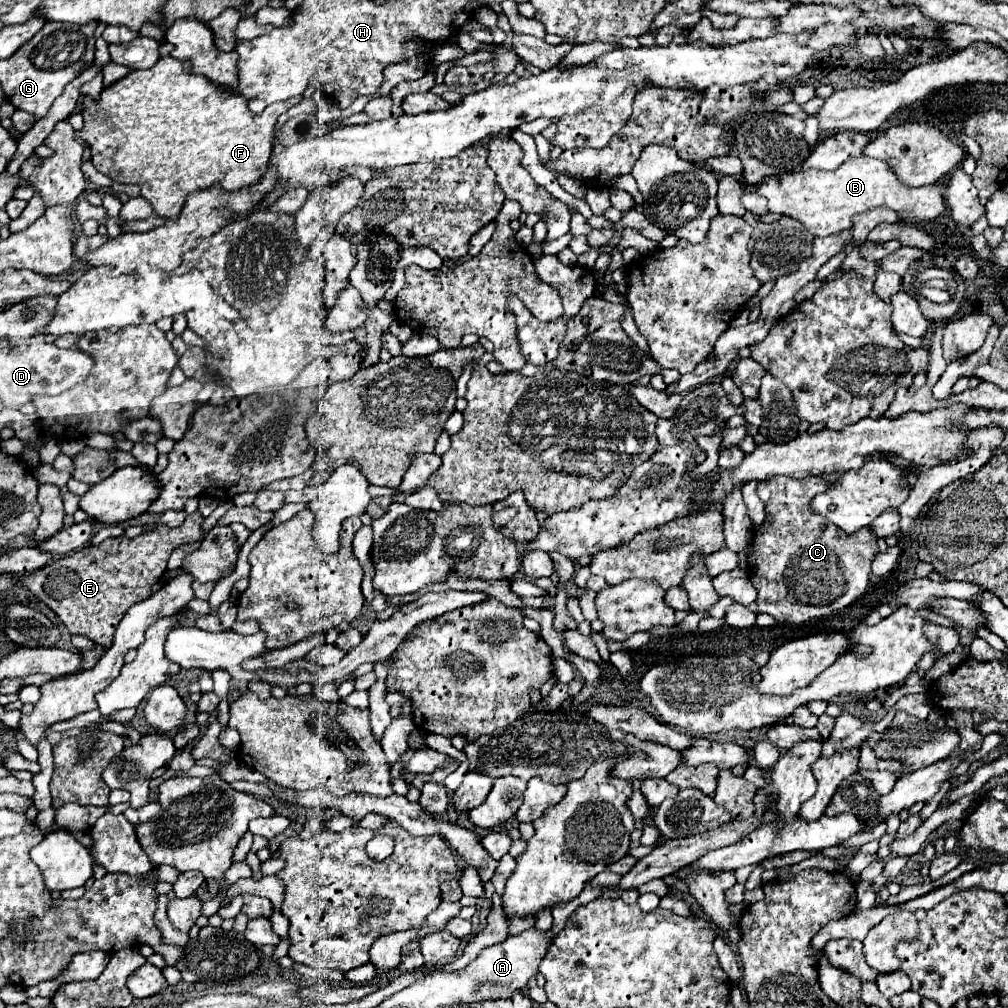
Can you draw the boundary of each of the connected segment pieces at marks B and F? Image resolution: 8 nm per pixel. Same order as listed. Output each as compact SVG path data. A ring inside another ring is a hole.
M856 157L844 161L834 171L816 171L800 169L792 173L780 173L764 179L756 193L768 199L768 211L800 221L814 237L826 237L852 227L852 217L856 213L880 207L882 203L898 213L900 221L918 223L934 221L946 213L944 205L944 185L934 183L920 189L904 187L886 161Z
M162 55L154 67L144 69L144 71L130 71L126 77L122 77L116 83L112 83L110 87L102 89L98 101L92 99L92 97L84 97L84 103L82 103L84 127L78 131L76 137L82 137L82 141L90 147L92 163L94 163L94 167L98 171L102 171L106 177L112 177L112 181L116 181L116 183L138 185L142 197L152 205L154 215L176 221L176 217L180 215L182 205L186 201L186 195L192 193L192 191L206 189L206 187L212 187L212 185L222 185L222 189L226 189L226 191L236 191L236 189L242 189L242 187L250 187L250 185L254 185L254 183L258 183L262 179L262 175L266 173L266 169L270 165L270 157L272 157L276 119L284 111L288 111L286 105L270 105L262 113L252 113L248 109L248 101L240 93L224 93L224 89L220 89L218 85L212 85L208 79L204 79L200 75L192 75L188 63L182 63L182 61L178 61L178 59L170 57L170 55L166 55L166 57Z

